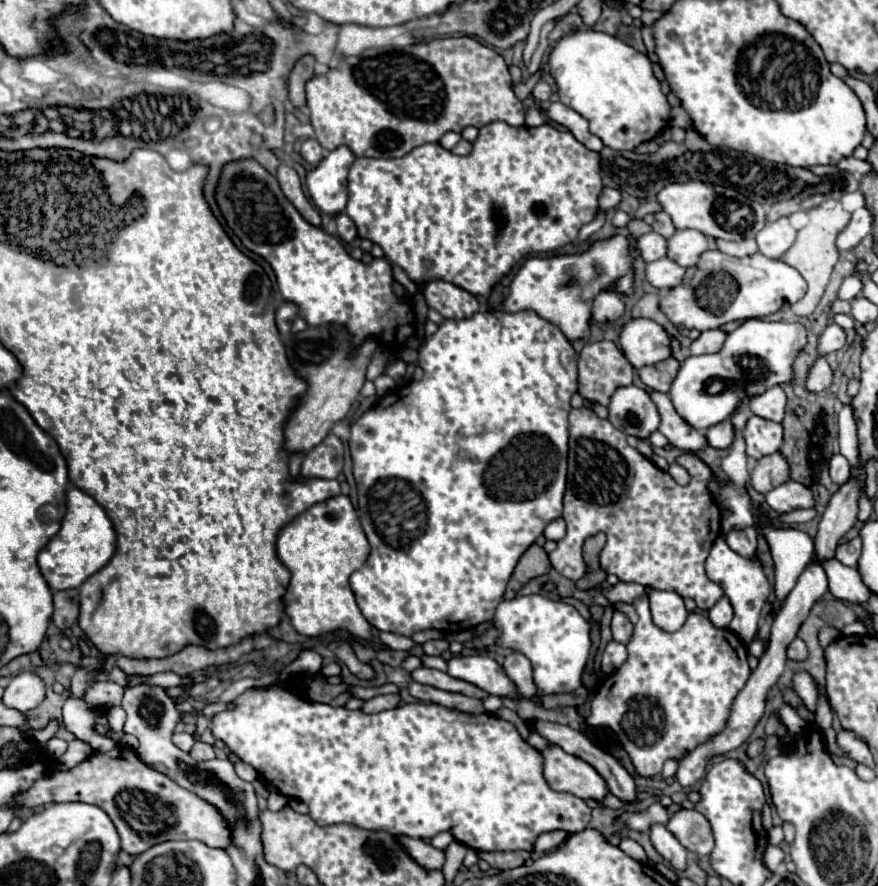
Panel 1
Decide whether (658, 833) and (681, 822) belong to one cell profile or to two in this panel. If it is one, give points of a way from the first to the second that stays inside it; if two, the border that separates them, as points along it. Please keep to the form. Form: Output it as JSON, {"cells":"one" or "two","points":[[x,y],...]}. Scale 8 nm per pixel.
{"cells":"two","points":[[667,825],[667,828],[675,835],[675,838],[677,838],[677,840],[688,850],[688,853],[690,855]]}

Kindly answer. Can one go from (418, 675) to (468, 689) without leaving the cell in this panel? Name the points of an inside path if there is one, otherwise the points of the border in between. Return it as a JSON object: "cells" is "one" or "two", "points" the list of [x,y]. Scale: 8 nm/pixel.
{"cells":"one","points":[[443,682]]}

